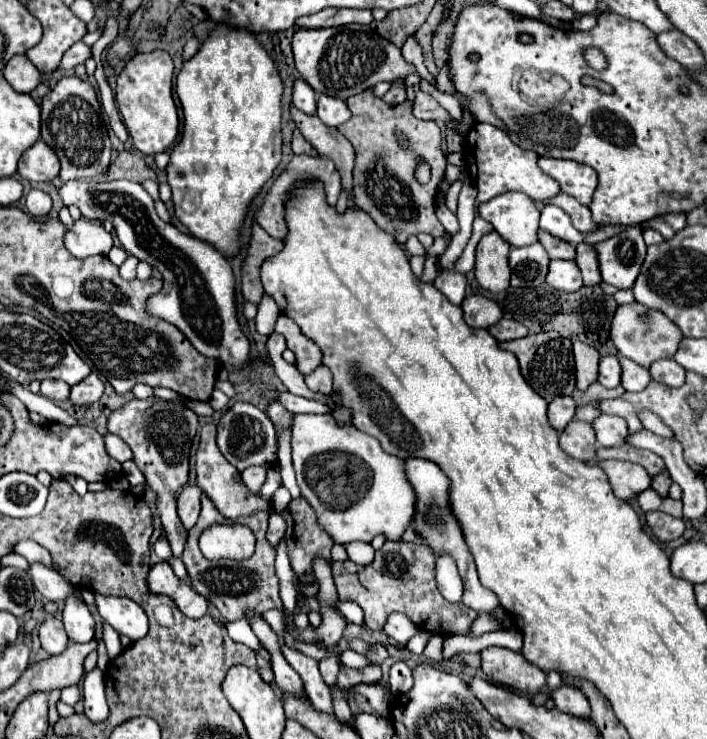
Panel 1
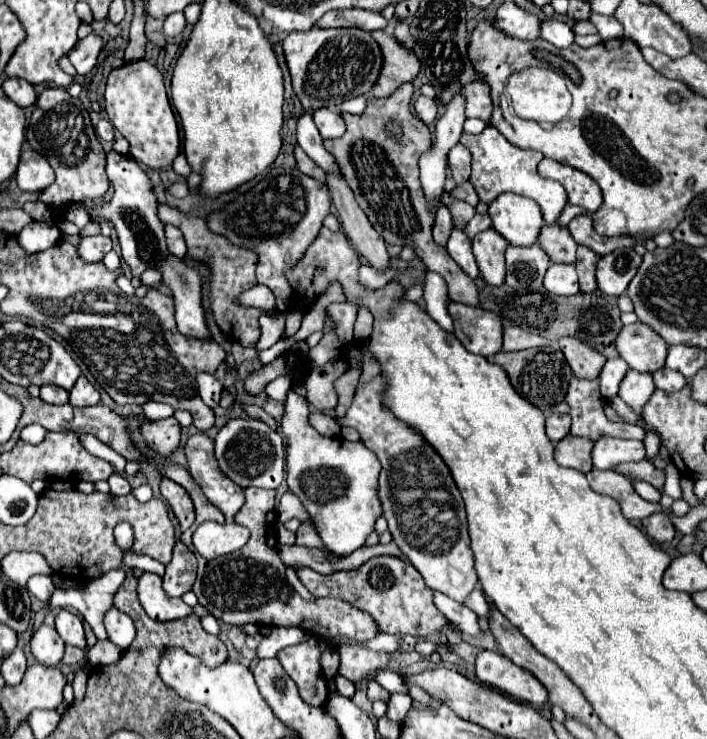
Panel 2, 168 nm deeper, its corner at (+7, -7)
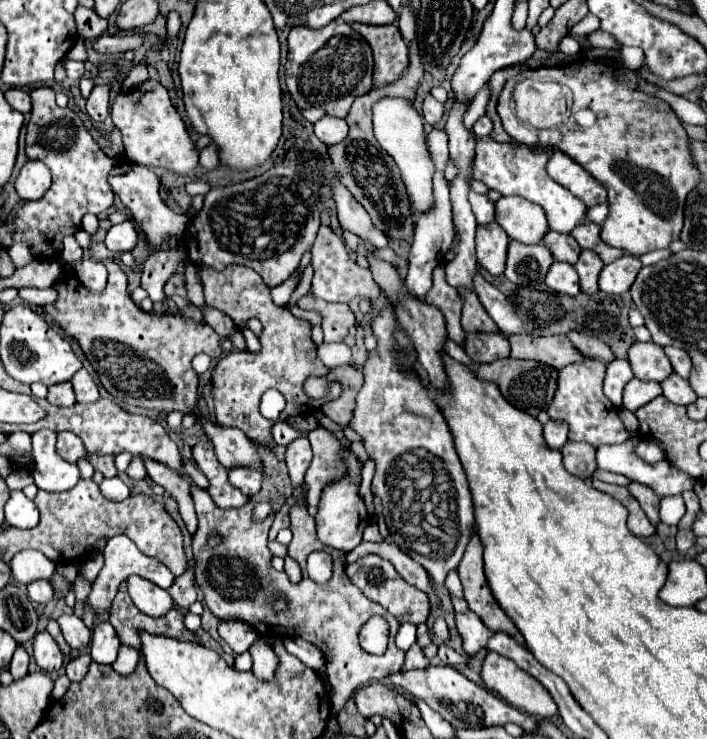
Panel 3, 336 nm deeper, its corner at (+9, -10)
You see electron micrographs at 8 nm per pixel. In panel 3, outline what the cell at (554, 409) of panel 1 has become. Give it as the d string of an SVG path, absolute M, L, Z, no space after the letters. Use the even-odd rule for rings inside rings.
M549 421L543 429L545 433L545 441L551 449L561 449L567 443L567 433L569 433L569 425L561 423L561 421Z

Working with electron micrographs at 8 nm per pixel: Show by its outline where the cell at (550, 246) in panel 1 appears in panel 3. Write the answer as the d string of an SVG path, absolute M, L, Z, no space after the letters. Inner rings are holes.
M549 231L543 237L543 243L551 249L551 255L555 257L555 261L565 261L571 265L577 263L581 247L577 245L577 241L571 235L561 235L557 231Z

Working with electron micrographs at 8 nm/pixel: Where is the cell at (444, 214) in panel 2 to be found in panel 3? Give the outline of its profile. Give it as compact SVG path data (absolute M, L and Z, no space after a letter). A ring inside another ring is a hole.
M467 333L465 335L465 353L473 363L491 363L501 357L509 357L509 341L501 333ZM475 341L481 341L479 345Z

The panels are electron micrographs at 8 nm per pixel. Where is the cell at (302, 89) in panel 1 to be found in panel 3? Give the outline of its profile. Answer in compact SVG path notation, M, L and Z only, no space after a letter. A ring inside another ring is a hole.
M331 177L331 191L333 191L333 201L337 205L339 225L343 229L349 229L351 233L359 235L361 239L369 239L375 247L389 245L389 239L373 227L369 213L355 201L355 197L347 191L347 187L341 185L339 177Z

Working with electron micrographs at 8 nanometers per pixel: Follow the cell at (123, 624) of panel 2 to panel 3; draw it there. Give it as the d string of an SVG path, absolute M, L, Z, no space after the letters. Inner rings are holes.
M109 621L99 623L93 629L93 639L91 639L91 657L93 657L93 661L111 665L117 659L119 647L121 647L119 635L117 635L115 627Z

